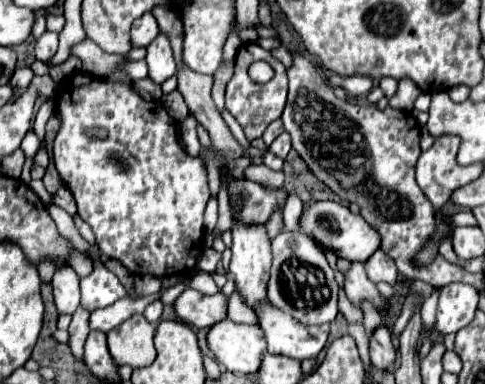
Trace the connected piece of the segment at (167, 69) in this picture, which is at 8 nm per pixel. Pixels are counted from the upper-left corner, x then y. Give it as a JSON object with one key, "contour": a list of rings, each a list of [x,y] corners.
{"contour":[[[160,32],[146,50],[148,50],[146,62],[148,62],[148,70],[150,70],[148,76],[154,82],[162,84],[166,78],[176,74],[176,64],[174,64],[174,58],[172,58],[170,38],[164,32]]]}

